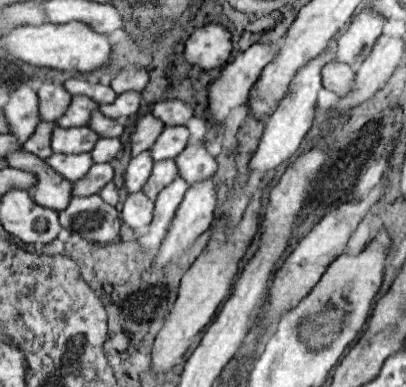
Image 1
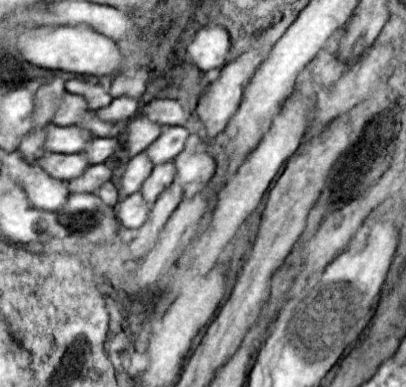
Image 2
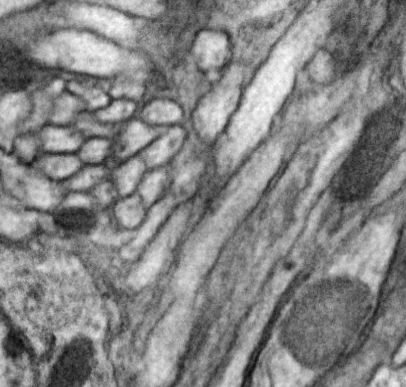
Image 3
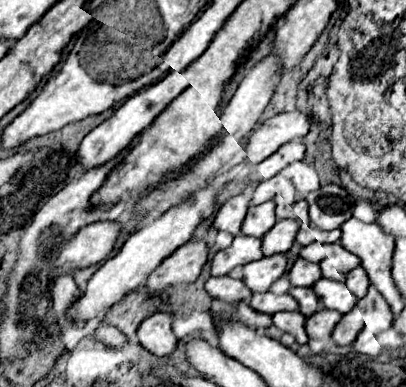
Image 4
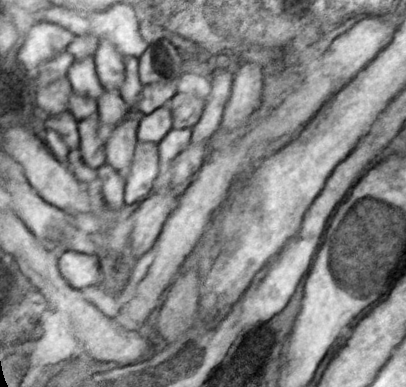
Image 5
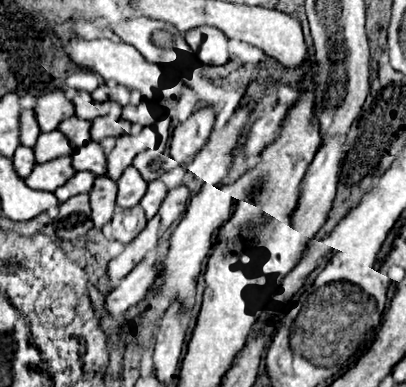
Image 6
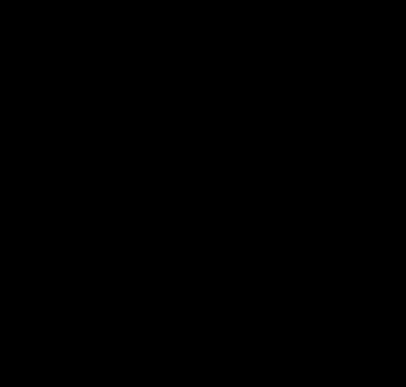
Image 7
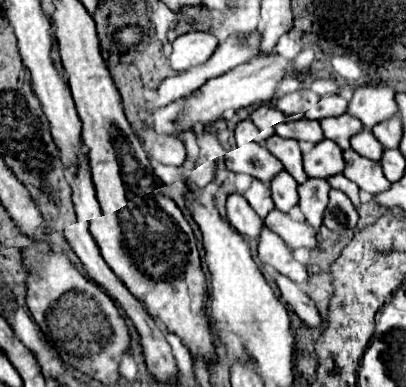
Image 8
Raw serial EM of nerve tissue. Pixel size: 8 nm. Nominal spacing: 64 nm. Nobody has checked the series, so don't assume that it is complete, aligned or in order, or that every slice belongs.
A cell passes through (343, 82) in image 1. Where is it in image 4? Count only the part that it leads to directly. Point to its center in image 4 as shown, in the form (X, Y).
(62, 291)

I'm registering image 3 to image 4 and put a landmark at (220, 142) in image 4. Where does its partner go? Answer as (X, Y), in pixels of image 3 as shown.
(209, 252)

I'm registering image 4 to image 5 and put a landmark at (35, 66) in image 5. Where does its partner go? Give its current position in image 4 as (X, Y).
(363, 342)

